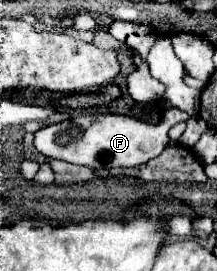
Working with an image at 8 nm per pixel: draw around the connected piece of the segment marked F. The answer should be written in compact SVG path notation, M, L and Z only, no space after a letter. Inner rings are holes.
M171 108L164 113L164 119L156 125L144 123L134 117L114 115L114 113L96 113L96 115L76 115L70 121L42 127L34 135L34 147L48 159L62 159L72 165L84 165L94 171L112 169L112 167L134 167L158 157L166 143L168 131L176 123L186 122L190 115L182 109Z

